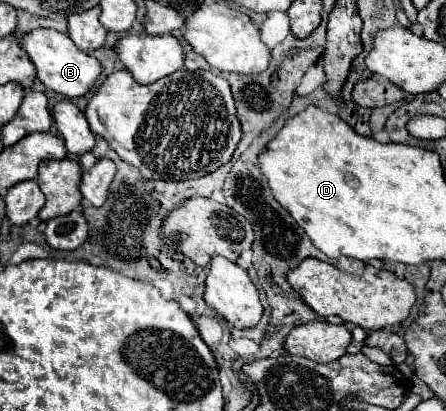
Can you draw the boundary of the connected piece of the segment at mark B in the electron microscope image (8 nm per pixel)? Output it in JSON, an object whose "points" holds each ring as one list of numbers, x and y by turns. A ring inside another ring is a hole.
{"points":[[47,28,33,30,25,36,21,36,19,42,23,44,25,52,31,56,31,60,37,68,37,78,45,84,45,88,61,94,67,100,85,96,103,72,103,66,95,56,81,52,67,34,61,34,57,30,47,30]]}

